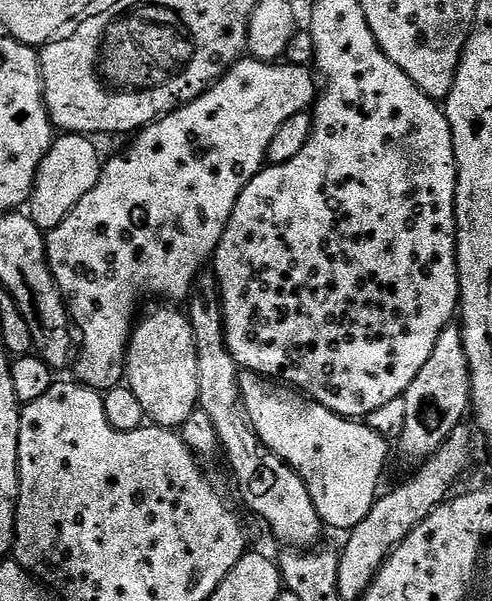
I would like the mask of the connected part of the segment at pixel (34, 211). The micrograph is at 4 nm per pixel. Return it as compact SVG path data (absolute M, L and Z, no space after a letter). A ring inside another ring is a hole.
M60 133L52 141L47 154L39 164L35 173L35 185L31 188L29 199L29 217L37 224L37 228L49 232L69 216L69 212L89 191L95 187L101 169L99 150L92 139L85 134Z

